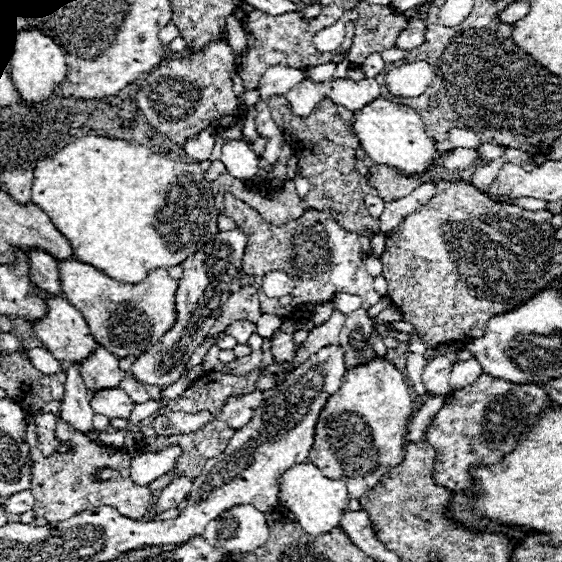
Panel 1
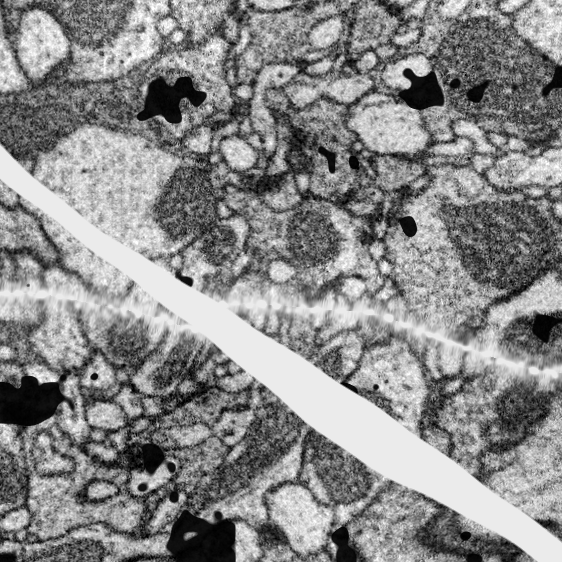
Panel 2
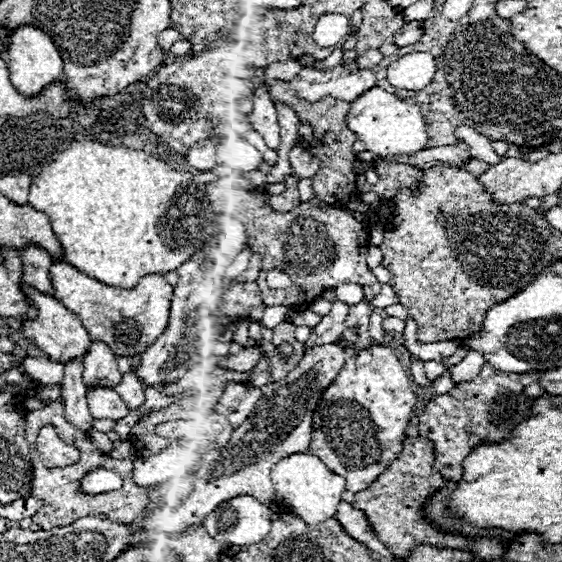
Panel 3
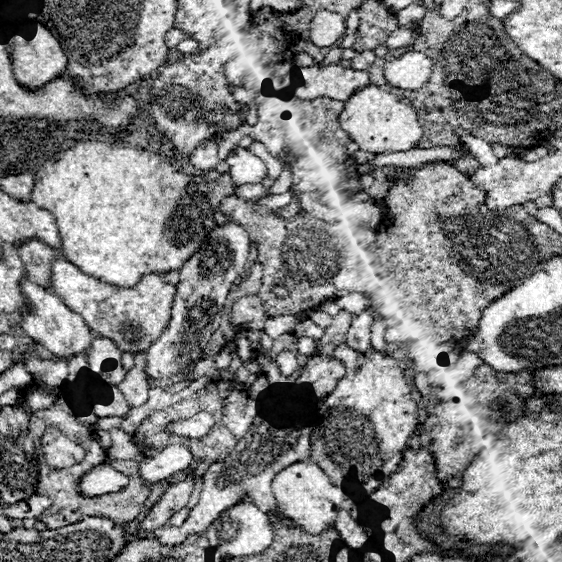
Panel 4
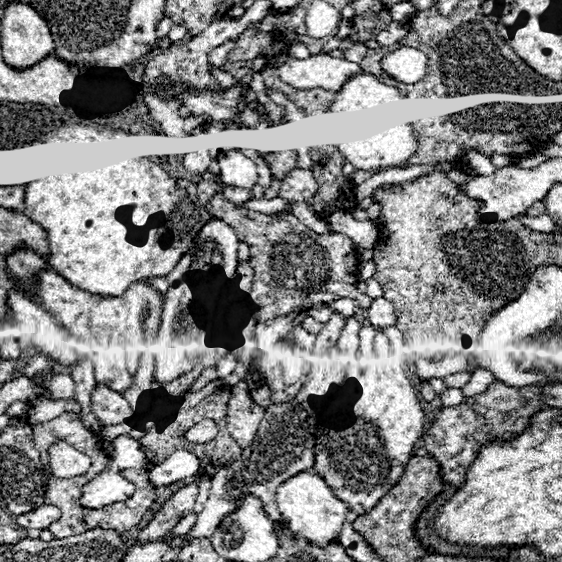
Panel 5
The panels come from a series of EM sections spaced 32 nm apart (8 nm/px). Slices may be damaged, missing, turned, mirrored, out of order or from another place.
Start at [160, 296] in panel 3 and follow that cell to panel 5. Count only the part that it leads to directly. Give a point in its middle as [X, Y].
[123, 327]

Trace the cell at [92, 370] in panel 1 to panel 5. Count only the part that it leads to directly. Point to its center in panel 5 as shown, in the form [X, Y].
[110, 364]

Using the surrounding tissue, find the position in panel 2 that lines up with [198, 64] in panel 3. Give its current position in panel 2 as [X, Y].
[196, 53]

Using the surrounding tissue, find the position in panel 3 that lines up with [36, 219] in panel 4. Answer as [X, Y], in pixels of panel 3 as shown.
[32, 220]

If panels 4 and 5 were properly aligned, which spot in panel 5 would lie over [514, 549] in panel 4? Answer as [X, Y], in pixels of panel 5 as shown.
[517, 547]

